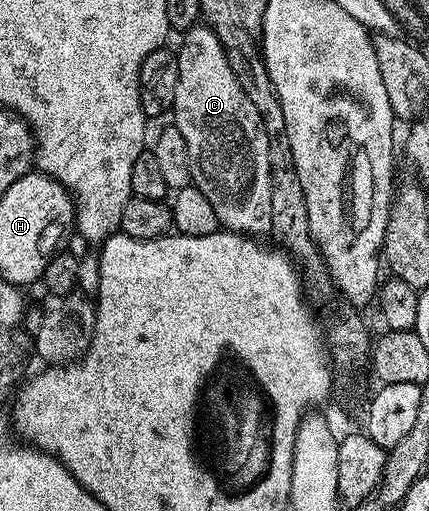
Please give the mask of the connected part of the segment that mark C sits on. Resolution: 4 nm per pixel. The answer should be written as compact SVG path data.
M198 23L184 30L182 37L181 49L176 50L179 87L175 87L171 121L187 143L189 176L215 207L218 226L246 235L253 233L260 225L268 226L273 216L263 119L239 87L217 32L208 24Z

